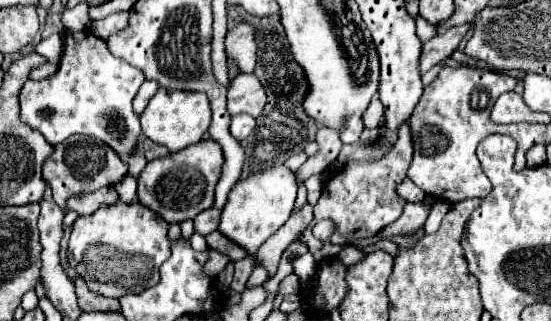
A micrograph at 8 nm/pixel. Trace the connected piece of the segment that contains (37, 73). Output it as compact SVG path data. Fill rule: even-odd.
M44 63L39 67L33 69L29 78L32 80L42 80L53 75L57 71L58 66L51 63Z

